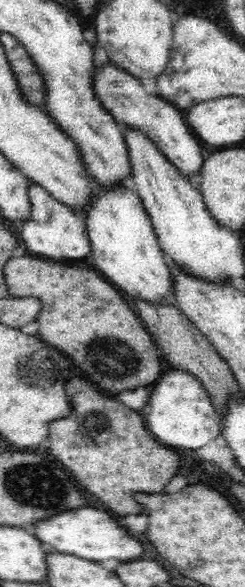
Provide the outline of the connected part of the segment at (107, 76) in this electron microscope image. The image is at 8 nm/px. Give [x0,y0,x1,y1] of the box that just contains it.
[95,65,206,177]

